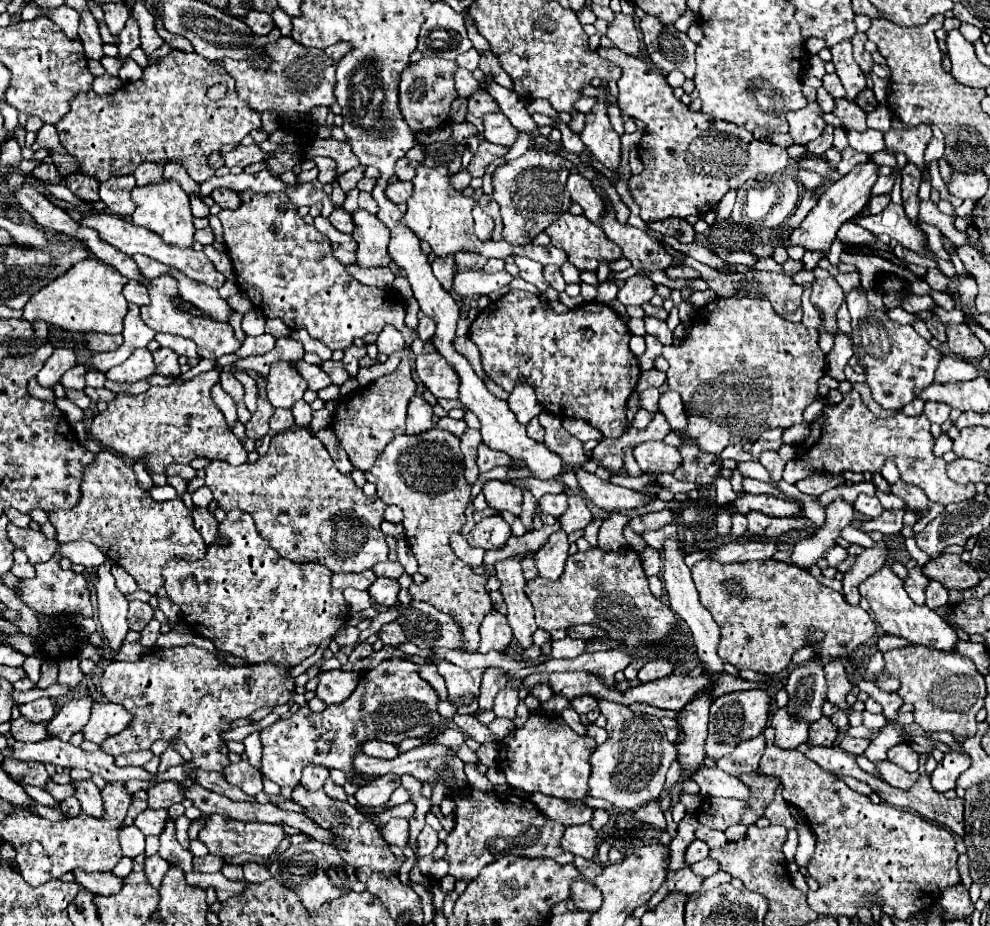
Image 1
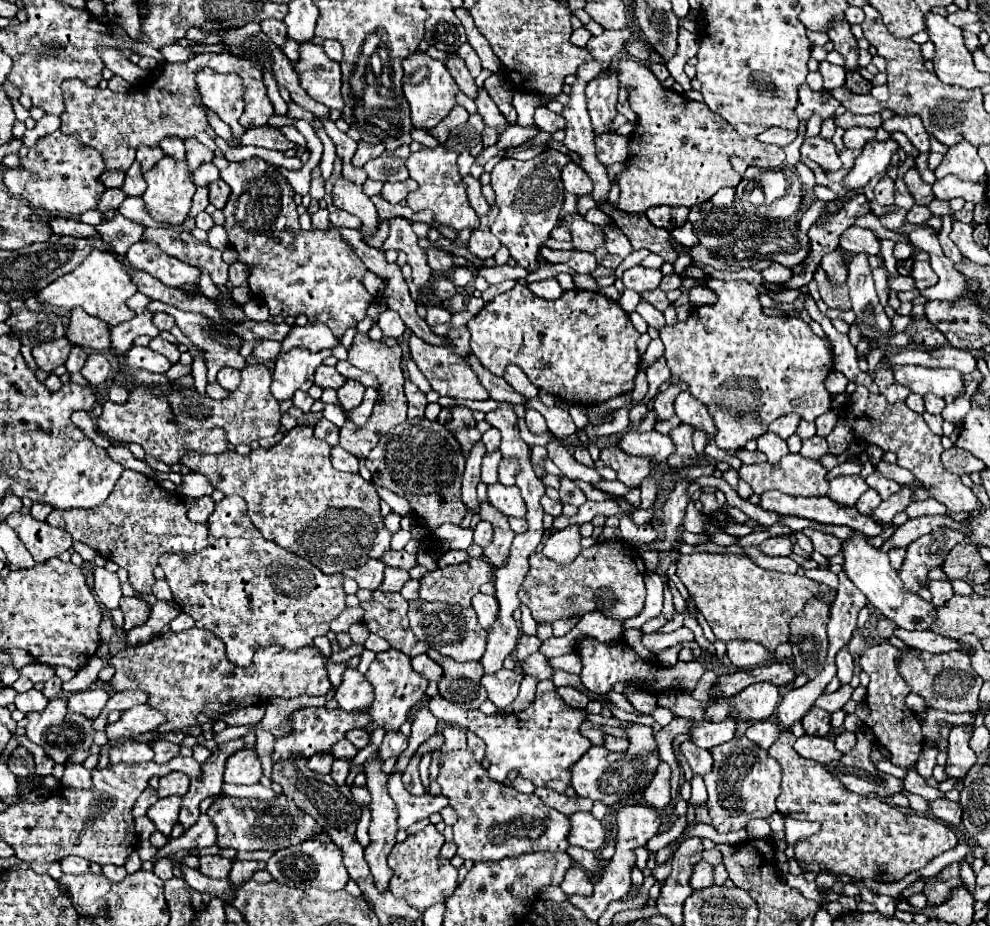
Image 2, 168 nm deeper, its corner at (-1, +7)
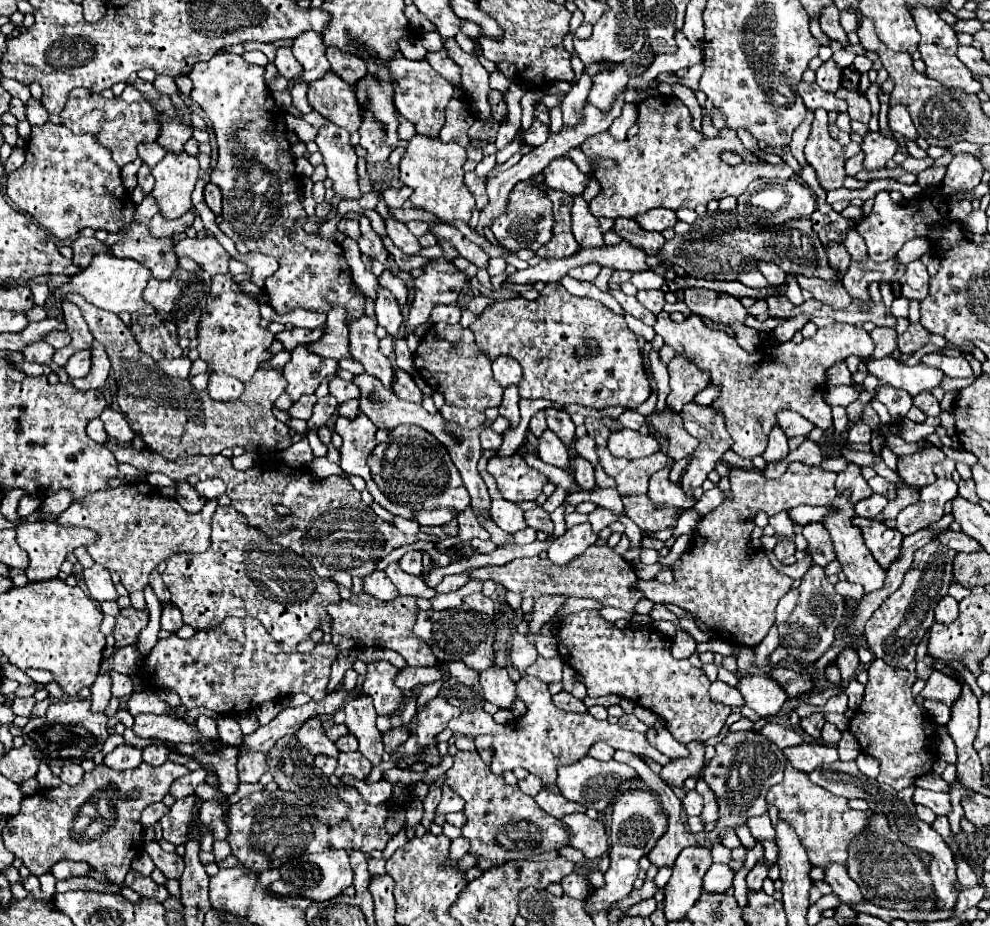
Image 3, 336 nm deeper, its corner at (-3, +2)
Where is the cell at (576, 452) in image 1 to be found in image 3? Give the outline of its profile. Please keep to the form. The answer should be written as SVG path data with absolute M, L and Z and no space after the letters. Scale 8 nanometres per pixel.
M575 455L575 479L583 489L593 489L595 487L595 469L581 455Z

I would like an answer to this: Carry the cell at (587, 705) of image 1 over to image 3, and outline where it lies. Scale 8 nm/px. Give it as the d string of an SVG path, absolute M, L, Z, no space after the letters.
M561 691L561 693L557 693L557 695L553 695L553 703L559 707L559 709L563 709L563 711L587 711L587 707L585 707L585 703L583 701L579 701L579 699L575 699L571 693L567 693L567 691Z

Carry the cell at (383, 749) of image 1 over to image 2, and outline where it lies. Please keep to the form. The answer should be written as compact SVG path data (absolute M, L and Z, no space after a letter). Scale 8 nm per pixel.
M349 730L347 734L345 734L345 738L357 748L357 750L361 750L361 748L365 748L367 744L369 744L369 734L365 732L365 730Z

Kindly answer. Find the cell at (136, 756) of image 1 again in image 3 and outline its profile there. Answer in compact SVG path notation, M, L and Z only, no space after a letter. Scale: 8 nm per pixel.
M127 743L119 745L115 751L111 751L109 755L105 755L105 765L111 767L111 769L119 769L119 771L125 771L125 769L135 769L143 763L143 753L141 749L137 747L131 747Z

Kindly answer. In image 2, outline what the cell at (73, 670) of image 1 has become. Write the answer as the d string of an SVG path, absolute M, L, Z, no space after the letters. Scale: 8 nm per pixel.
M53 676L49 682L45 682L45 686L43 686L43 696L47 698L47 700L53 700L53 698L57 698L59 696L59 692L61 692L61 680L57 678L57 676Z

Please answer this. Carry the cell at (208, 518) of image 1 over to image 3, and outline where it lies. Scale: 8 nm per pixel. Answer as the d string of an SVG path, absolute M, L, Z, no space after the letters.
M179 481L179 483L177 483L175 501L177 501L187 513L199 513L199 511L203 509L203 505L207 503L207 499L201 497L187 481Z

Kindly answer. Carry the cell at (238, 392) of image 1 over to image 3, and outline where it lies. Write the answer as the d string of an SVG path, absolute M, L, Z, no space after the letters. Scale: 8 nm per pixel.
M211 373L209 395L215 397L215 401L231 401L243 395L243 389L245 385L235 377L229 377L225 373Z

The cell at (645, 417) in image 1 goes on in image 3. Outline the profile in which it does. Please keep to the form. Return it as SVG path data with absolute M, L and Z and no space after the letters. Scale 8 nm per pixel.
M627 409L627 411L623 411L621 415L619 415L619 423L623 425L623 427L627 427L627 429L639 429L641 425L643 425L643 421L645 421L645 417L643 415L639 415L637 411L631 411L631 409Z

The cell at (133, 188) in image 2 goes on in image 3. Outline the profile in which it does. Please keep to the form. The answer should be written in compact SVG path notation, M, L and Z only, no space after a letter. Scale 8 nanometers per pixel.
M141 167L139 169L139 173L137 173L137 177L139 177L139 187L143 189L143 193L147 195L147 193L151 193L151 189L153 189L153 175L151 175L151 171L149 171L149 167Z

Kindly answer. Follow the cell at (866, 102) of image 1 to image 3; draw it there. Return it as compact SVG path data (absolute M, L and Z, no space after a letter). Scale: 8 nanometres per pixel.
M845 67L843 69L843 87L845 89L859 89L859 71L855 67Z

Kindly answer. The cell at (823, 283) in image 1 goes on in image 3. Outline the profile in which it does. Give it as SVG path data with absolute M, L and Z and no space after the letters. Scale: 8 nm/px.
M835 243L835 245L829 245L827 247L827 257L831 261L831 269L835 269L839 273L839 277L843 277L847 273L847 267L849 267L849 253L845 249L843 243Z

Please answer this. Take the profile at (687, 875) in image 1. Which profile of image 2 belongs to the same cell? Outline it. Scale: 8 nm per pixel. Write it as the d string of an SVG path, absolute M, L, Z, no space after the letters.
M701 860L701 862L699 862L699 864L695 866L695 868L693 868L693 876L691 876L691 886L693 886L695 890L713 886L713 866Z

